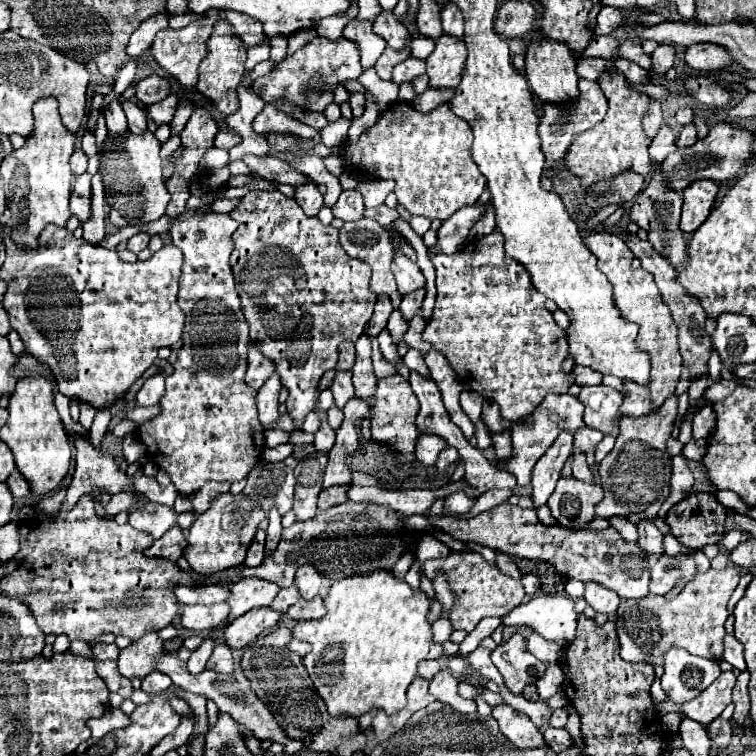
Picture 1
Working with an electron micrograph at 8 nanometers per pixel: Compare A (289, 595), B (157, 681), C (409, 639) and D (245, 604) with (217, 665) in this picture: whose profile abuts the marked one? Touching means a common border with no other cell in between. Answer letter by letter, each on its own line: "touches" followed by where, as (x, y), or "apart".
A: apart
B: apart
C: apart
D: apart

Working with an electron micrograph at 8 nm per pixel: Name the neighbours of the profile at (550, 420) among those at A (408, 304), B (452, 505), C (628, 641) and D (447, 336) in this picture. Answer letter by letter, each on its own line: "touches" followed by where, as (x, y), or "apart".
A: apart
B: apart
C: apart
D: touches (539, 405)

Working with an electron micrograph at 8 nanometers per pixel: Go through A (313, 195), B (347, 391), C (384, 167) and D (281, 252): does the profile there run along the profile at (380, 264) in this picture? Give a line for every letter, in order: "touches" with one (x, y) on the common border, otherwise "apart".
A: apart
B: apart
C: apart
D: touches (358, 259)

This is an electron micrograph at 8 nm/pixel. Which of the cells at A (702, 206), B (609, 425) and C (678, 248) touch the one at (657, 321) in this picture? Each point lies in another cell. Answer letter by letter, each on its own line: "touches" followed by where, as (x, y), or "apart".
A: apart
B: touches (620, 406)
C: apart

